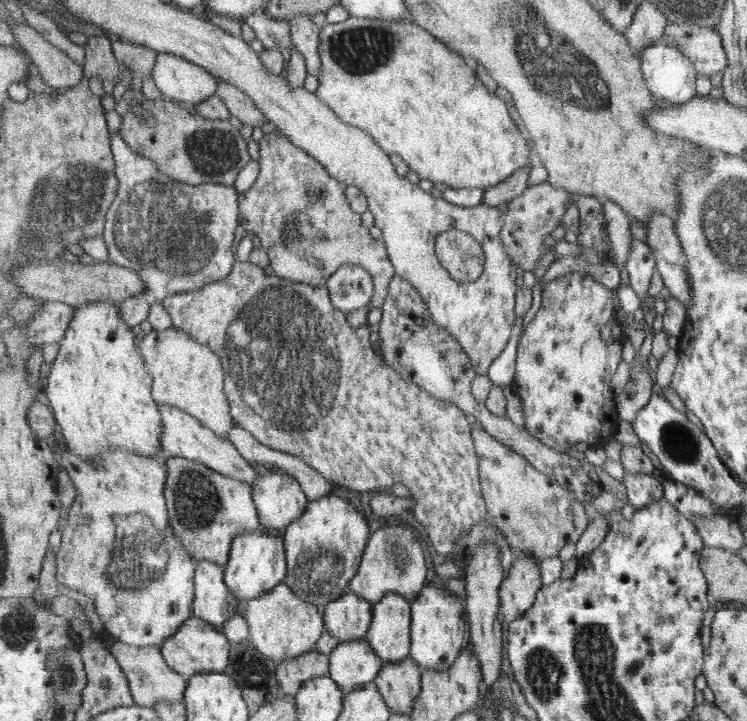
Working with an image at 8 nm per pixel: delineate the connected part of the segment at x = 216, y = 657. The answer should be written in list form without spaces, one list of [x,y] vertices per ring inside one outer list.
[[[191,617],[180,626],[175,635],[161,645],[161,648],[168,665],[186,679],[190,679],[193,675],[223,673],[223,670],[229,666],[231,646],[231,641],[223,630],[202,618]]]

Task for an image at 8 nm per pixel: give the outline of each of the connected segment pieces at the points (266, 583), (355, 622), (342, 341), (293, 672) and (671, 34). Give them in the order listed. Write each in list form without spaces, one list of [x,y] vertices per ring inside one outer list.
[[[261,526],[256,531],[245,533],[233,539],[233,546],[225,572],[225,583],[239,597],[245,606],[257,597],[263,597],[277,588],[288,576],[288,558],[282,532]]]
[[[347,592],[322,609],[325,628],[342,641],[356,641],[368,633],[374,604],[355,592]]]
[[[251,259],[237,260],[231,275],[226,279],[220,280],[217,284],[205,285],[205,288],[197,291],[168,296],[162,304],[171,318],[173,327],[187,332],[196,342],[208,345],[220,356],[225,370],[226,395],[231,400],[233,418],[238,426],[249,430],[263,444],[275,450],[293,453],[312,468],[319,470],[327,479],[335,481],[344,491],[349,488],[359,492],[366,499],[373,493],[391,489],[397,482],[405,485],[410,491],[411,498],[415,500],[415,504],[411,507],[415,520],[426,529],[435,551],[444,559],[455,552],[455,546],[459,538],[465,536],[465,532],[471,532],[473,526],[489,518],[484,487],[481,486],[480,455],[476,451],[472,424],[467,420],[467,413],[459,406],[440,400],[419,385],[407,381],[389,366],[378,347],[369,342],[371,326],[364,324],[356,330],[351,330],[351,326],[347,324],[347,312],[334,306],[327,286],[313,286],[306,282],[280,277],[271,266],[259,266]]]
[[[317,648],[297,658],[285,659],[276,668],[279,692],[296,695],[305,681],[329,675],[330,655]]]
[[[669,22],[665,27],[664,43],[671,48],[677,47],[685,56],[691,59],[699,76],[715,76],[717,72],[724,72],[729,66],[727,51],[724,49],[724,42],[721,33],[709,25],[699,23],[673,23]]]

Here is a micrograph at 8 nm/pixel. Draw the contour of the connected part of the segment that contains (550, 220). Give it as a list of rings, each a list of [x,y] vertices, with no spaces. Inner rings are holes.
[[[547,181],[527,188],[523,195],[506,204],[504,226],[500,235],[513,264],[517,264],[523,270],[533,272],[543,254],[545,238],[549,235],[550,238],[553,236],[558,238],[561,218],[565,216],[567,208],[571,205],[571,196],[572,194],[567,189],[553,186]]]

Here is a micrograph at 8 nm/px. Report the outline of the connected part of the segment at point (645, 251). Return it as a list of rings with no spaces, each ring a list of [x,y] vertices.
[[[633,236],[633,246],[629,250],[629,260],[625,268],[629,272],[630,286],[638,295],[641,308],[644,308],[645,302],[651,297],[649,286],[657,271],[655,255],[647,242],[642,242]]]

